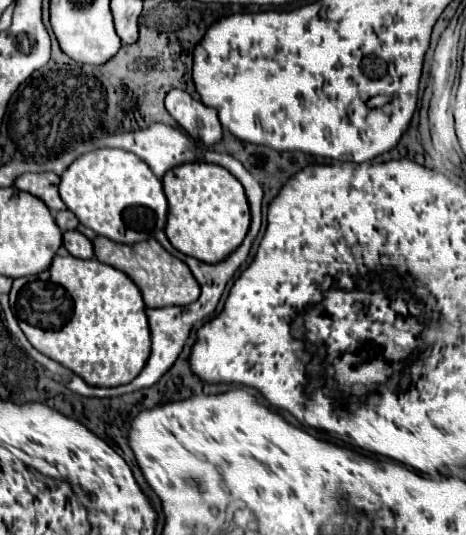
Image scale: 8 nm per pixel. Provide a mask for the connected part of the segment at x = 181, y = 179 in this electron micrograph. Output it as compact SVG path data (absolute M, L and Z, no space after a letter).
M196 161L174 167L162 179L170 203L166 235L184 255L204 263L220 263L240 247L250 227L250 207L244 187L220 165Z

